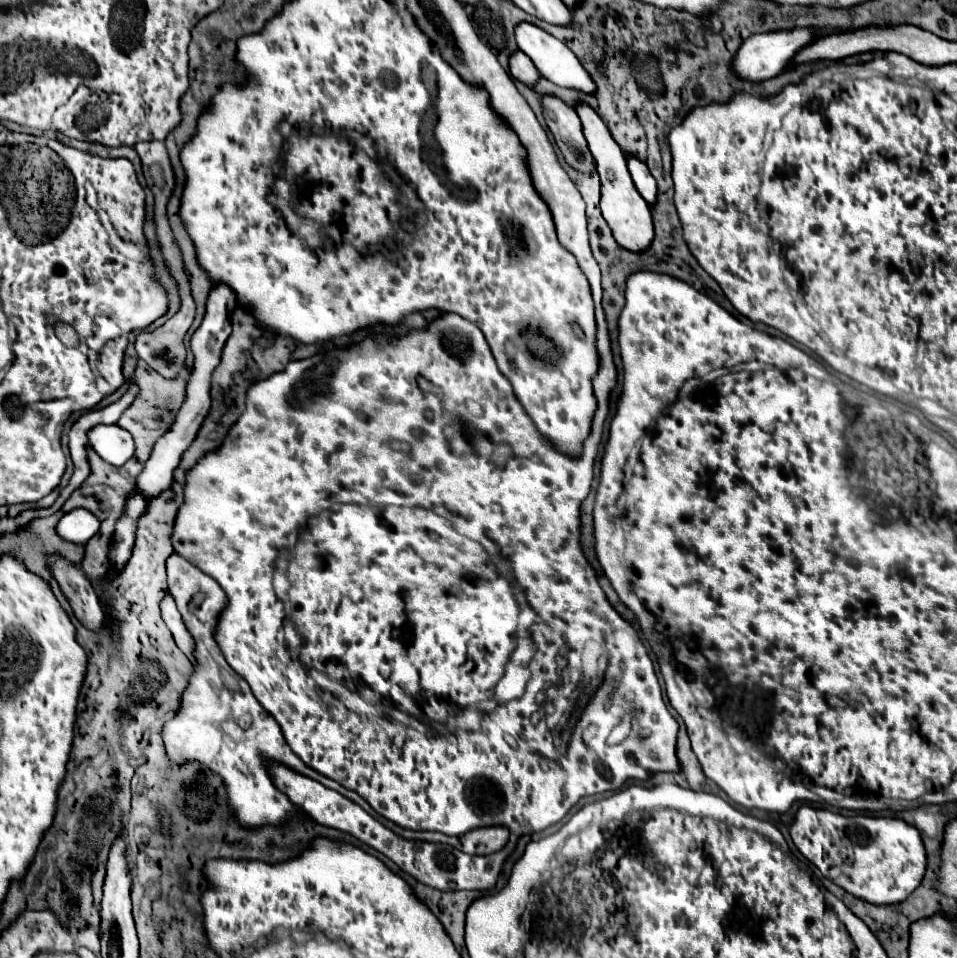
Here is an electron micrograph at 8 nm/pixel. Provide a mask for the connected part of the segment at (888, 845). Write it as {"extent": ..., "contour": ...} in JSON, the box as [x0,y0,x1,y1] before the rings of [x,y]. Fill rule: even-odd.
{"extent":[790,807,928,905],"contour":[[[800,807],[790,827],[798,851],[814,863],[824,877],[876,905],[902,903],[924,879],[928,857],[920,831],[894,817],[844,817],[828,809]]]}

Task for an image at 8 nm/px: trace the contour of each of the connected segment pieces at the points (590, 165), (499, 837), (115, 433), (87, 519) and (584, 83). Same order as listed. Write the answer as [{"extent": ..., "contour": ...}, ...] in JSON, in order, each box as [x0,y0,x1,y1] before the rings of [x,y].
[{"extent":[542,97,596,173],"contour":[[[544,97],[542,107],[546,125],[550,127],[566,163],[580,173],[594,173],[596,161],[588,151],[588,143],[584,139],[584,131],[580,127],[580,117],[576,117],[576,111],[558,97]]]},{"extent":[424,827,508,855],"contour":[[[482,827],[482,829],[474,829],[468,831],[460,837],[446,837],[442,833],[432,833],[426,831],[424,841],[428,843],[448,843],[464,853],[470,855],[488,855],[488,853],[496,853],[504,847],[504,843],[508,843],[508,829],[506,827]]]},{"extent":[88,425,134,467],"contour":[[[98,425],[88,431],[92,449],[110,465],[120,467],[134,455],[134,439],[118,425]]]},{"extent":[56,509,100,543],"contour":[[[74,509],[70,513],[66,513],[58,525],[56,525],[56,533],[60,539],[70,541],[70,543],[86,543],[96,531],[98,531],[100,523],[98,519],[86,511],[86,509]]]},{"extent":[516,23,596,95],"contour":[[[520,23],[516,27],[516,43],[518,43],[520,51],[524,51],[532,59],[532,63],[536,65],[540,75],[546,77],[548,81],[552,81],[554,85],[558,85],[562,89],[576,89],[584,95],[596,95],[596,83],[590,77],[590,73],[584,69],[580,59],[562,41],[558,41],[550,33],[542,31],[540,27],[536,27],[532,23]]]}]

